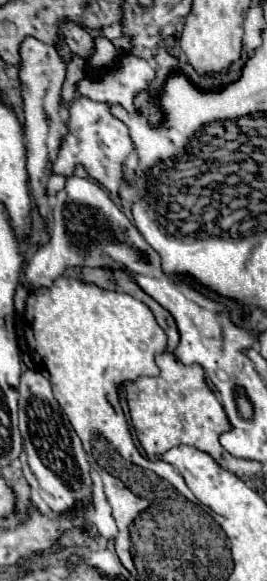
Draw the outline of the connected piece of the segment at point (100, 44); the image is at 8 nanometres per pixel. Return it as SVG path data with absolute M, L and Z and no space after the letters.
M98 35L98 37L94 37L94 53L90 57L89 64L92 66L92 69L96 73L101 73L106 69L110 69L111 67L99 67L99 66L114 66L118 60L119 52L114 47L106 37L102 37L102 35Z

